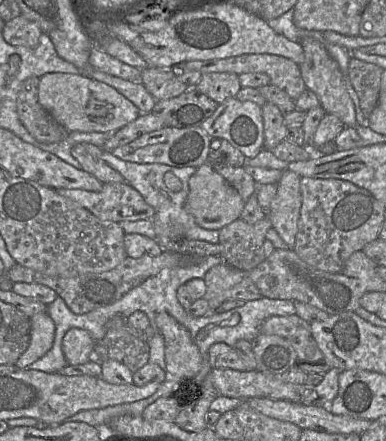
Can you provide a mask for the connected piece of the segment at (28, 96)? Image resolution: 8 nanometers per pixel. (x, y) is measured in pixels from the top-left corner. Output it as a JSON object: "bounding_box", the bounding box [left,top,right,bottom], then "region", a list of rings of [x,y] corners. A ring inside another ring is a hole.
{"bounding_box":[16,77,69,143],"region":[[[30,77],[23,81],[16,100],[18,118],[37,141],[57,143],[63,141],[69,132],[39,104],[39,79]]]}

